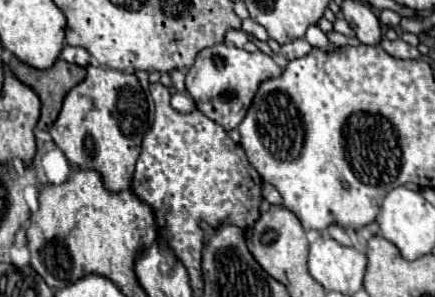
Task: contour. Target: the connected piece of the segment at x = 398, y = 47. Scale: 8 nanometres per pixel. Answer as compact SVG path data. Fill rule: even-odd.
M383 37L383 39L381 39L381 47L383 47L389 55L393 55L393 57L397 57L397 59L417 59L417 57L419 57L417 47L405 43L403 39L389 41L387 37Z

